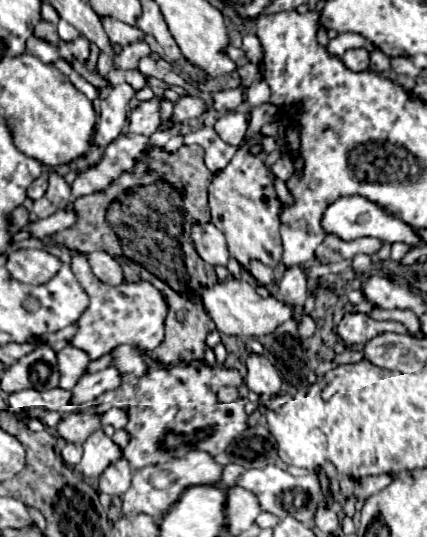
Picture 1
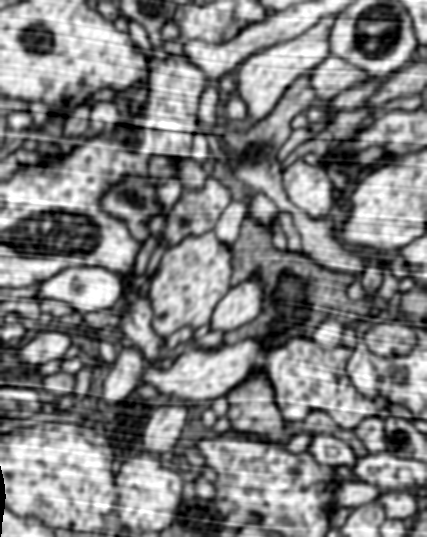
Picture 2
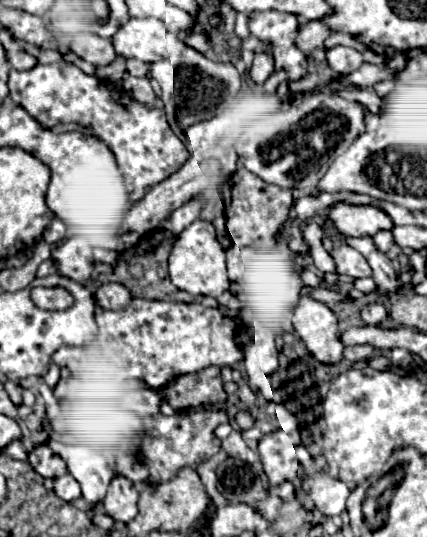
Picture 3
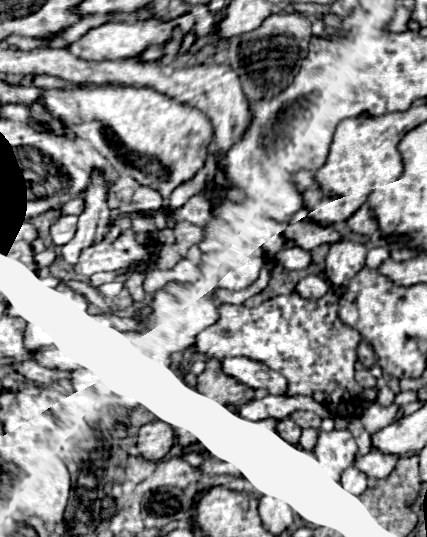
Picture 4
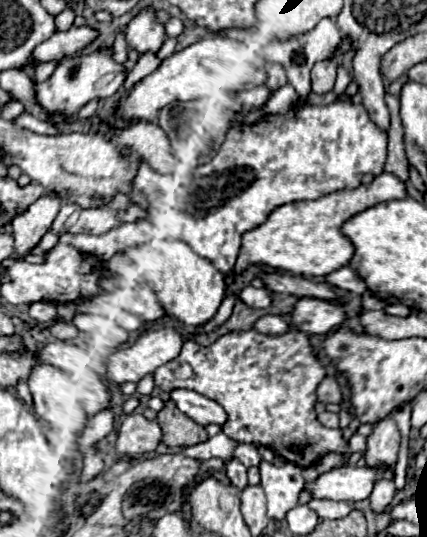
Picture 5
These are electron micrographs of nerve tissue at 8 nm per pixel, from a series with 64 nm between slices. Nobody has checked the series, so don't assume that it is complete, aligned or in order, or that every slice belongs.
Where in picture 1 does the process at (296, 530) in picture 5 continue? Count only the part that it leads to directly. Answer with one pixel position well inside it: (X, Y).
(73, 453)

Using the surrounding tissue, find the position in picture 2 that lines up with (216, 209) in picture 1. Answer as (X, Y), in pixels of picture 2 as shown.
(223, 280)

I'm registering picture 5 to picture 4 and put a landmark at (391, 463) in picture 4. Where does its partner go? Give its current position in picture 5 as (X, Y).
(342, 506)

